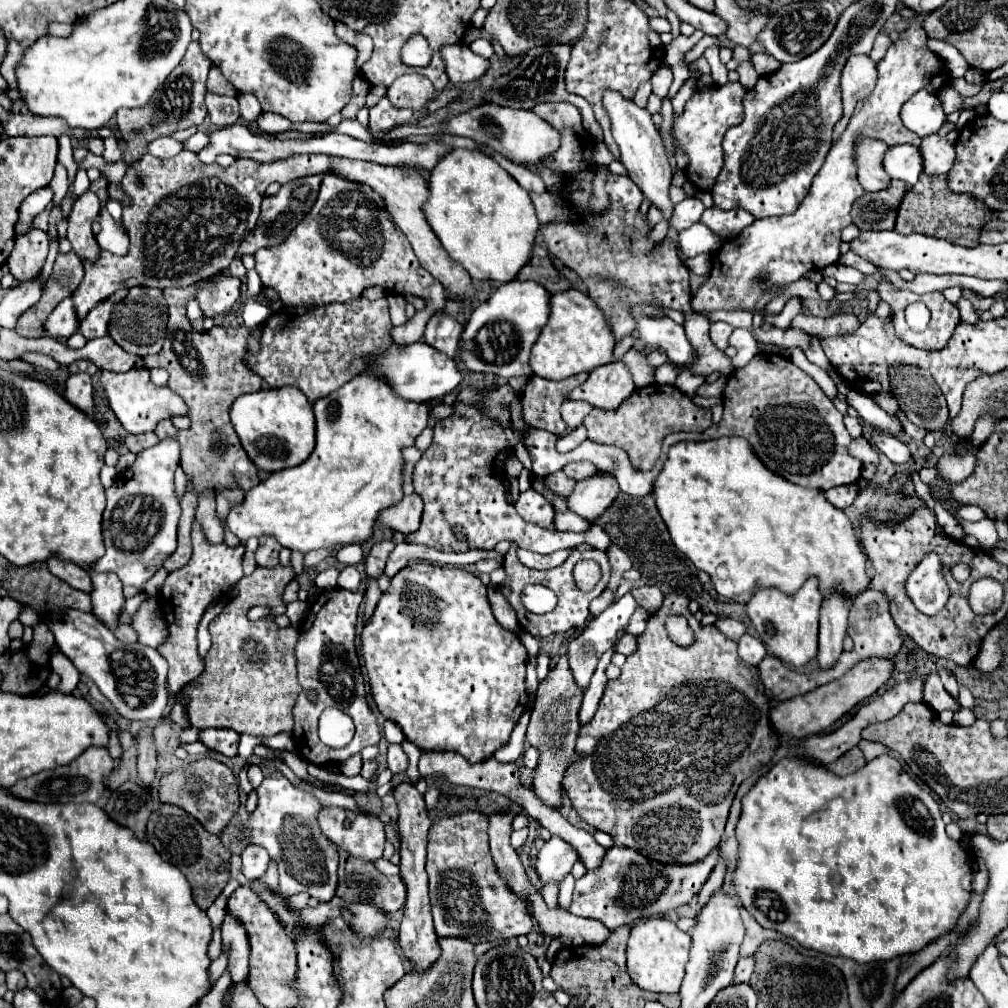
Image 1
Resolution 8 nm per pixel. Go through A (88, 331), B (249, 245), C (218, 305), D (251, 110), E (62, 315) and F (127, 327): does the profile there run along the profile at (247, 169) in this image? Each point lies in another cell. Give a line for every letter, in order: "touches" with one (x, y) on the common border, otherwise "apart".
A: touches (103, 299)
B: touches (254, 226)
C: touches (214, 276)
D: apart
E: touches (75, 308)
F: touches (146, 286)

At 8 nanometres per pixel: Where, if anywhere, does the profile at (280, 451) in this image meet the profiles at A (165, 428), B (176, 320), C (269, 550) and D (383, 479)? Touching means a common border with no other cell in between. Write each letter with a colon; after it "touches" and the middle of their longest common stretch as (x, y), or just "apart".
A: apart
B: touches (235, 430)
C: apart
D: touches (311, 451)

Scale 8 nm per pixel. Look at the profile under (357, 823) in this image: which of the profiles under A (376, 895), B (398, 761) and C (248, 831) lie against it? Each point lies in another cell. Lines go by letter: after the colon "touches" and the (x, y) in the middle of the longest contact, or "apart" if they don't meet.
A: touches (355, 856)
B: apart
C: touches (322, 832)

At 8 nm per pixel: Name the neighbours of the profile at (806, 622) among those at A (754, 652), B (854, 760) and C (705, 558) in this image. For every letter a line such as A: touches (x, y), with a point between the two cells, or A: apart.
A: touches (763, 642)
B: apart
C: touches (786, 592)

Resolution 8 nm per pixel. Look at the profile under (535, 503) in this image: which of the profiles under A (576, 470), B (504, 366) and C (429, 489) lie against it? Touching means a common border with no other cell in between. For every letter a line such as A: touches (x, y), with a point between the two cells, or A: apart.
A: apart
B: apart
C: touches (528, 521)

